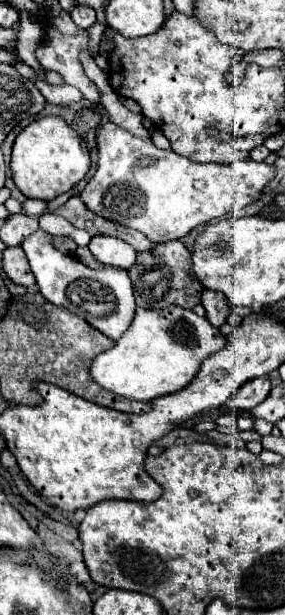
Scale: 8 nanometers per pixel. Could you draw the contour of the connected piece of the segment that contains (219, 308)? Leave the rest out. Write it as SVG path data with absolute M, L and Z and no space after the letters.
M205 290L201 304L203 304L205 312L207 312L207 320L209 320L215 328L221 328L221 326L227 322L229 302L227 302L227 298L223 298L223 294Z

